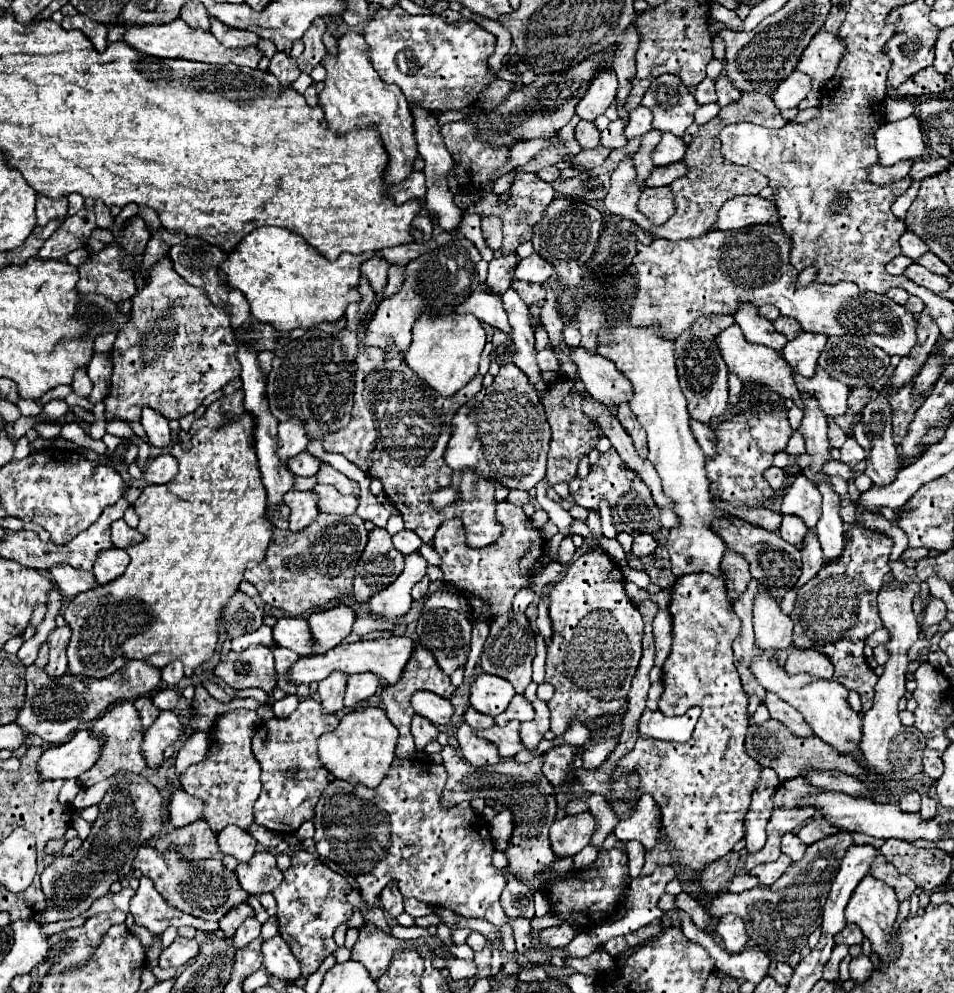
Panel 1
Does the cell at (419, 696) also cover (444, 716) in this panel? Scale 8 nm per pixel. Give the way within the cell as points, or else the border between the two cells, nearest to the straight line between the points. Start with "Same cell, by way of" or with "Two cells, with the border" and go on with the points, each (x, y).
Same cell, by way of (433, 710)

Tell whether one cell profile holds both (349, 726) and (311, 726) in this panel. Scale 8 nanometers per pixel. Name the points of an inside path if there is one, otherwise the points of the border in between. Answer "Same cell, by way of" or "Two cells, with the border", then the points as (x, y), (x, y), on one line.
Two cells, with the border (331, 777), (329, 771), (322, 765), (322, 762), (318, 757), (318, 741), (324, 733), (333, 731), (338, 726), (339, 721)

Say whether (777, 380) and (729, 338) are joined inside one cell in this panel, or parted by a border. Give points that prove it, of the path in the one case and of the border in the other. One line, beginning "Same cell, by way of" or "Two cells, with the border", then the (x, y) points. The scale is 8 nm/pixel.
Same cell, by way of (750, 363)

